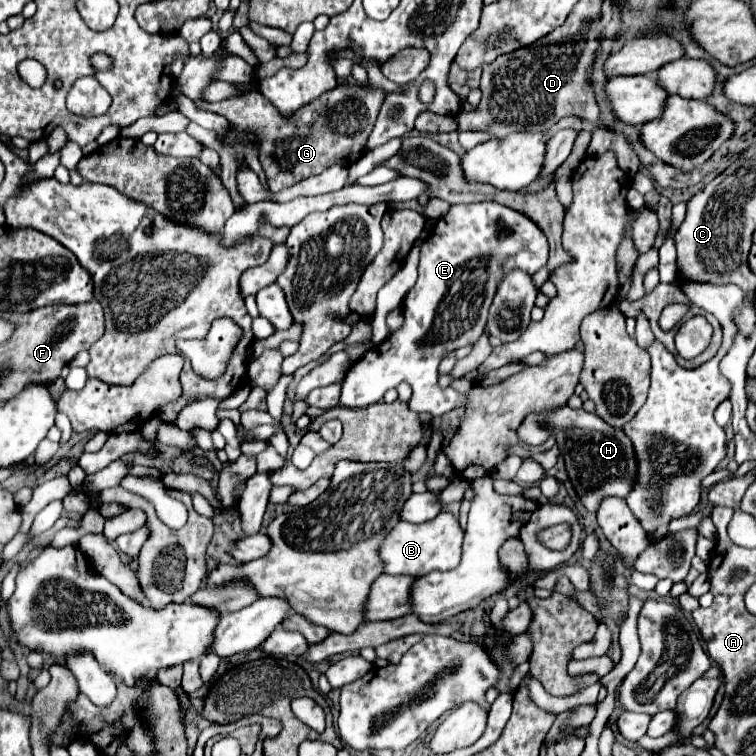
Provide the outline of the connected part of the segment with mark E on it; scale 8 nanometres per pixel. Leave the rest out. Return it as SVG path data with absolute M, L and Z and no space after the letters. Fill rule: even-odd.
M495 201L453 205L449 213L441 217L437 225L433 225L431 235L423 243L421 261L419 261L419 279L403 301L403 313L405 313L403 327L391 333L381 345L365 353L363 359L355 361L355 365L349 369L341 385L341 405L359 409L371 403L379 403L387 389L397 387L401 381L407 381L413 387L413 397L409 399L409 407L417 413L431 413L433 417L439 417L451 409L467 407L467 395L457 392L452 387L441 388L437 385L437 367L441 359L463 345L469 343L473 345L483 335L489 305L495 297L497 285L505 275L505 271L521 269L533 275L537 269L541 269L547 263L547 253L549 253L549 245L547 239L543 237L543 231L535 225L535 221L531 221L523 213L499 205Z

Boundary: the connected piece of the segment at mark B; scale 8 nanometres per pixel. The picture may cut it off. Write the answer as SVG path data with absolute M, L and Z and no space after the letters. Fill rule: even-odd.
M441 511L435 519L425 523L397 523L391 533L381 543L379 555L385 563L385 573L389 575L413 575L423 577L431 571L449 571L455 569L461 561L461 547L463 547L463 527L453 513Z

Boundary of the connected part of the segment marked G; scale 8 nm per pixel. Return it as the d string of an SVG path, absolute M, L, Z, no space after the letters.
M245 83L241 97L209 103L207 111L223 115L233 129L251 129L259 145L259 161L271 191L281 191L305 177L319 175L333 163L355 163L367 149L367 139L383 105L383 89L369 89L359 83L339 83L319 99L291 117L279 117L275 105Z

